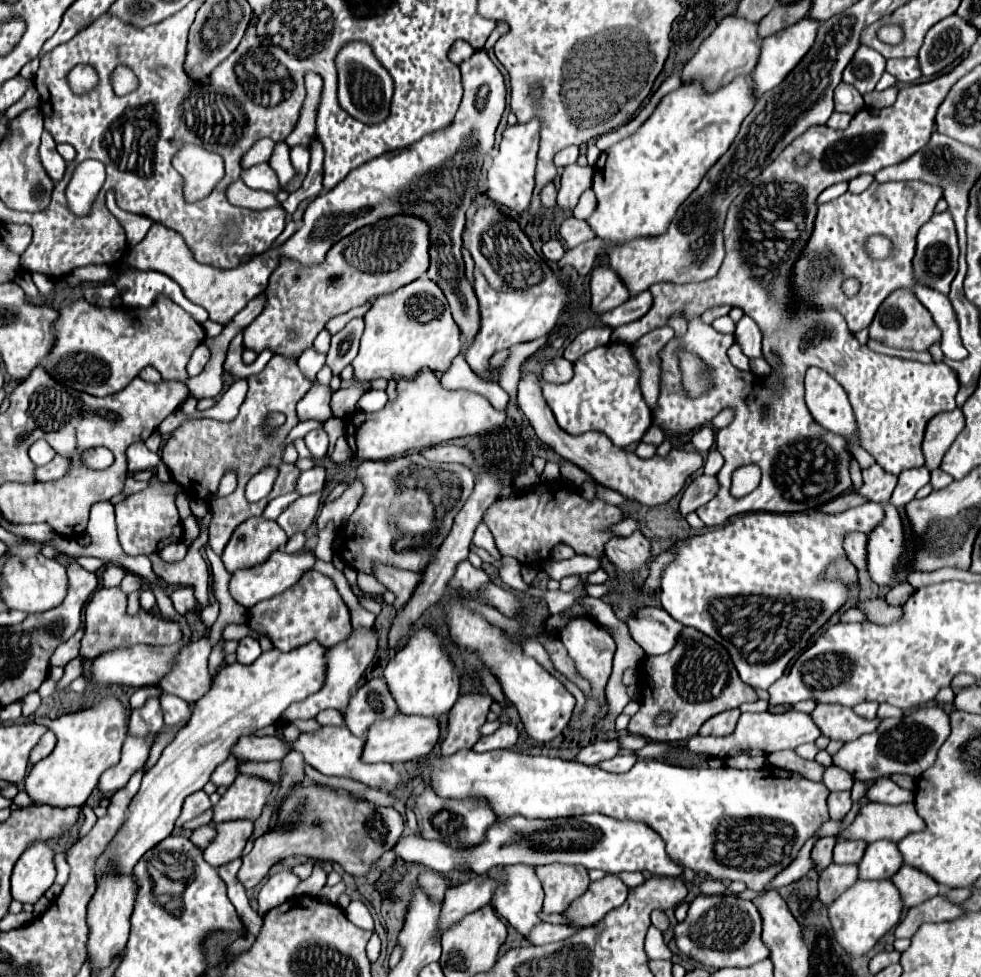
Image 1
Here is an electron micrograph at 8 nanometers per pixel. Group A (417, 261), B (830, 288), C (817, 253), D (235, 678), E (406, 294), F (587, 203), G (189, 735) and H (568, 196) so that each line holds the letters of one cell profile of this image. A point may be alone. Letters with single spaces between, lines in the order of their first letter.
A
B C
D G
E
F
H

